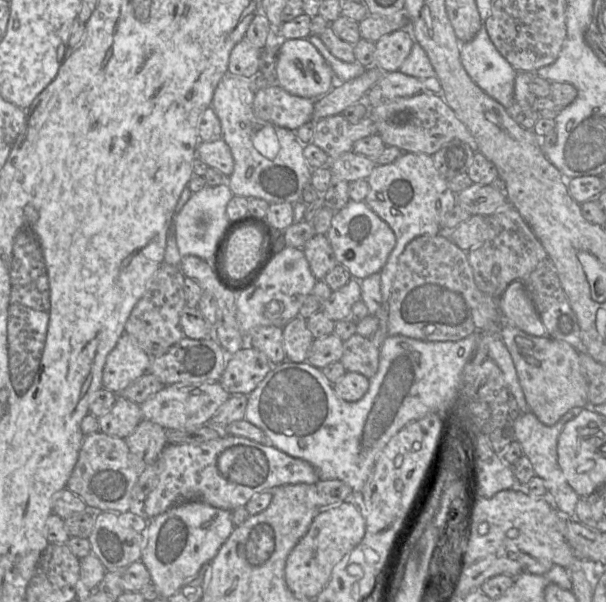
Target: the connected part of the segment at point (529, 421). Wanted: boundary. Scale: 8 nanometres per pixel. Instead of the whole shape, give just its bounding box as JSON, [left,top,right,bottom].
[512,409,580,518]

